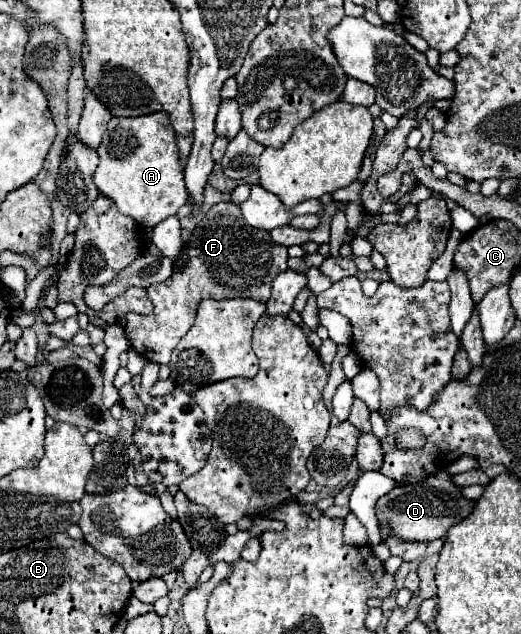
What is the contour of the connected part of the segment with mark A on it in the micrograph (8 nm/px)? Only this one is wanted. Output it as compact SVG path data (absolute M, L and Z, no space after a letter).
M154 112L138 118L112 118L108 122L108 130L98 146L100 164L94 174L94 182L98 190L112 198L118 210L126 216L132 216L140 226L154 228L168 216L174 216L186 204L186 186L184 186L184 166L180 164L180 152L176 144L176 132L170 126L170 118L164 112Z

